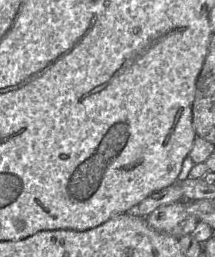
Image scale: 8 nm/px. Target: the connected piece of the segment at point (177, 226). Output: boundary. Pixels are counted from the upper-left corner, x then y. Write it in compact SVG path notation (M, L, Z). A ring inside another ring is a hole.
M186 200L158 207L146 217L146 221L155 231L177 239L192 234L198 222L197 218L187 211Z

